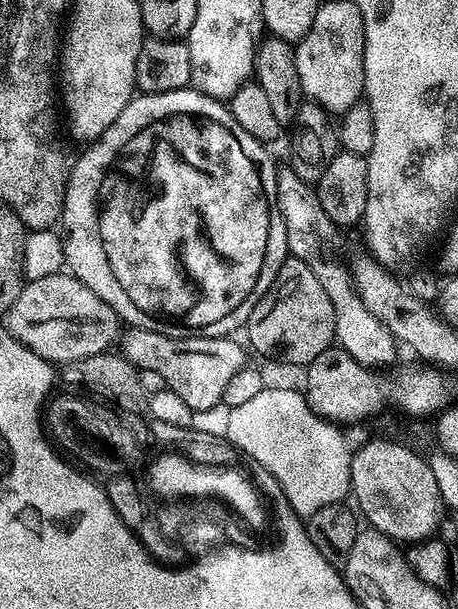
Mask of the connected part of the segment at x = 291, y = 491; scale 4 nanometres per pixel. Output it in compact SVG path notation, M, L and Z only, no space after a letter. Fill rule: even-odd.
M266 386L258 396L248 400L246 404L235 406L228 410L227 425L225 427L226 440L242 454L252 457L257 464L265 469L277 481L283 489L284 497L299 517L307 519L323 507L344 502L351 493L350 463L353 460L355 447L369 441L371 433L359 427L352 431L350 441L336 428L330 420L322 419L310 408L309 400L300 390L287 389L285 387Z

